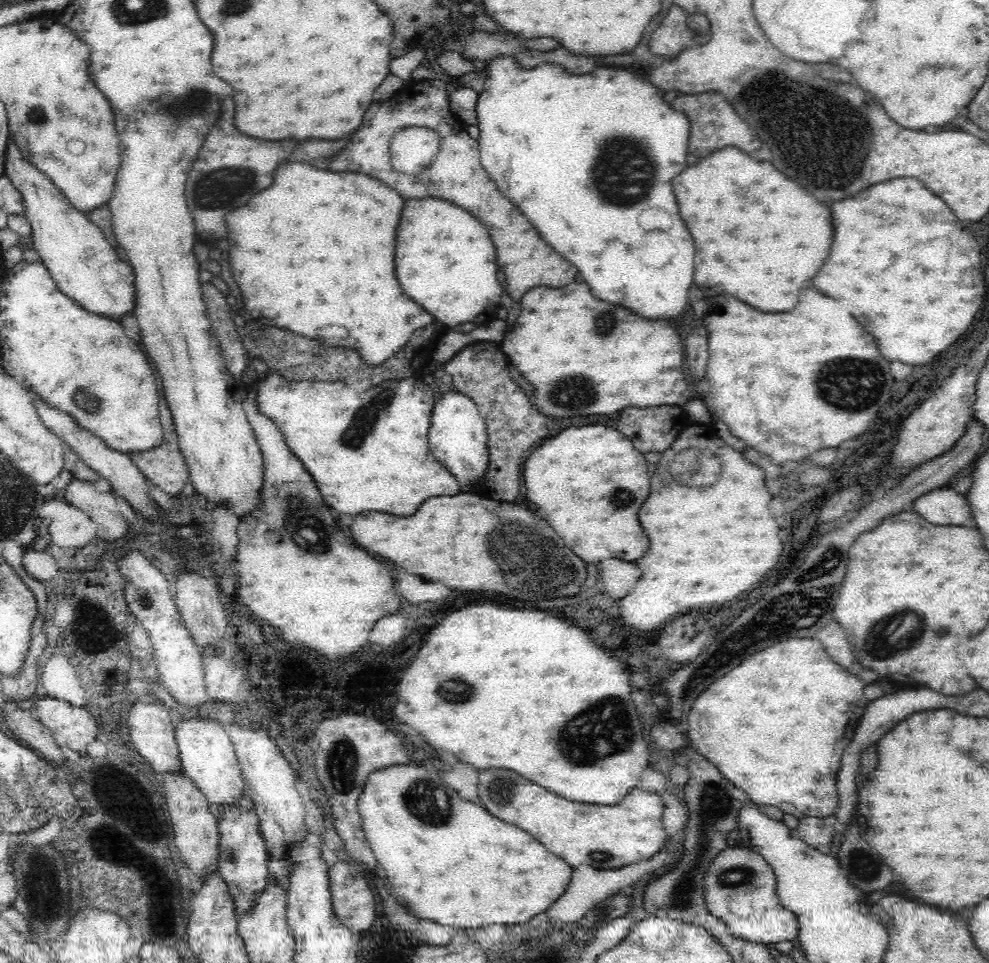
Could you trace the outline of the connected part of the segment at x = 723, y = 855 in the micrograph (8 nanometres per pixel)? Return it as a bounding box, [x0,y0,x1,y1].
[704,847,799,944]

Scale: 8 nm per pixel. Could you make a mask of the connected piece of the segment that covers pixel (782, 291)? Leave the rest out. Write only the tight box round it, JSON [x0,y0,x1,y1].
[672,146,832,312]

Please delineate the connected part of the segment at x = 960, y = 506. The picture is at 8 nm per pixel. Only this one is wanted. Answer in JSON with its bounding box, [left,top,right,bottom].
[912,490,970,526]

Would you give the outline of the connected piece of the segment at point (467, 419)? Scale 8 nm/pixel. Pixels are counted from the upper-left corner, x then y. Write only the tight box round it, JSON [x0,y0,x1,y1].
[427,391,488,493]

